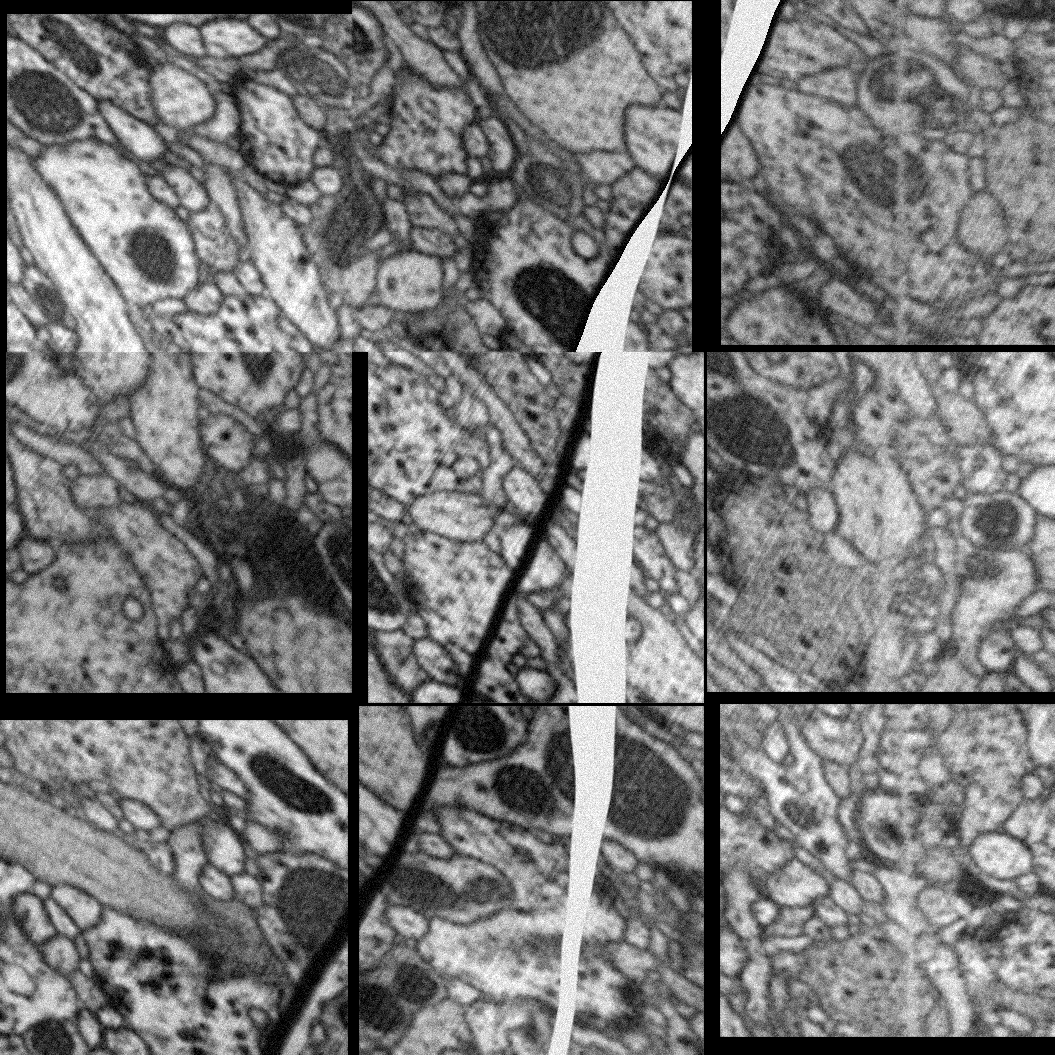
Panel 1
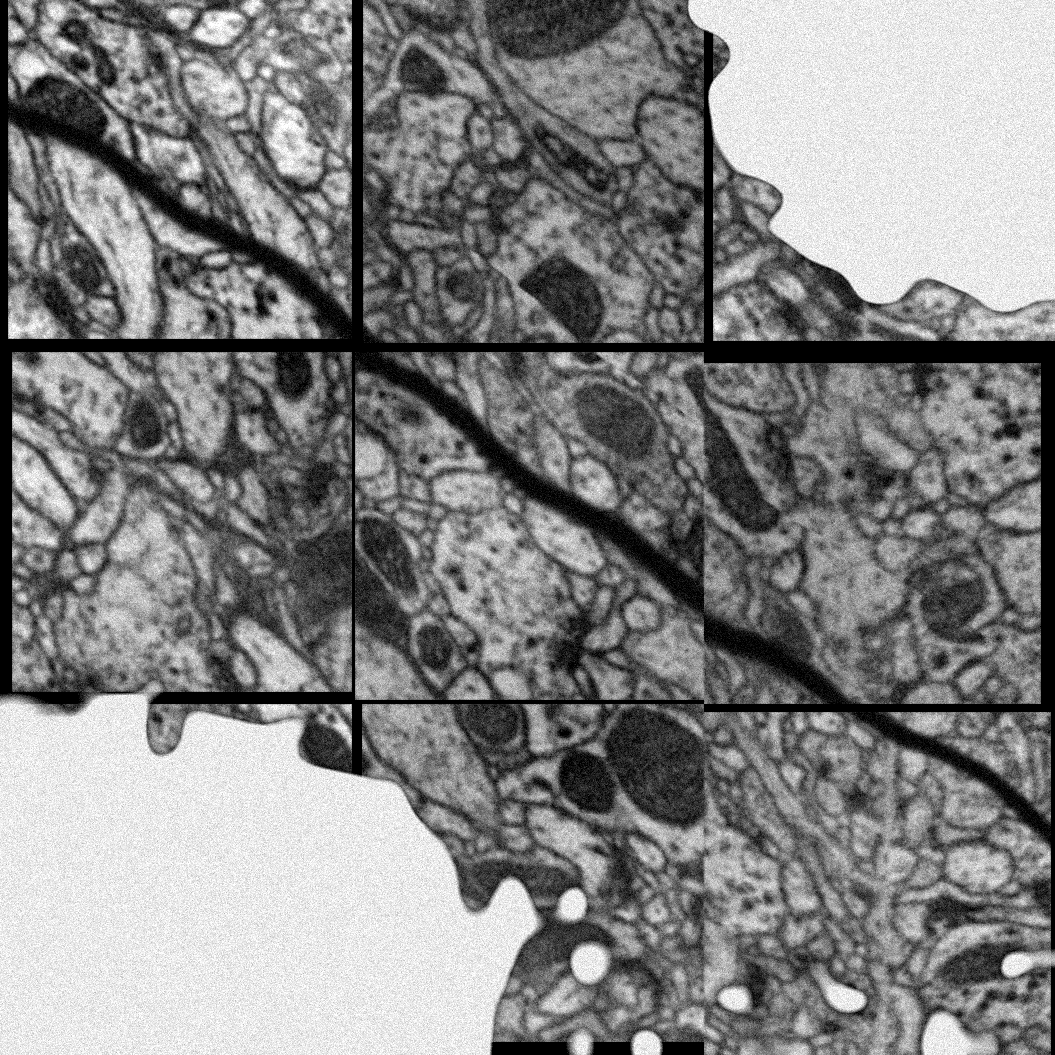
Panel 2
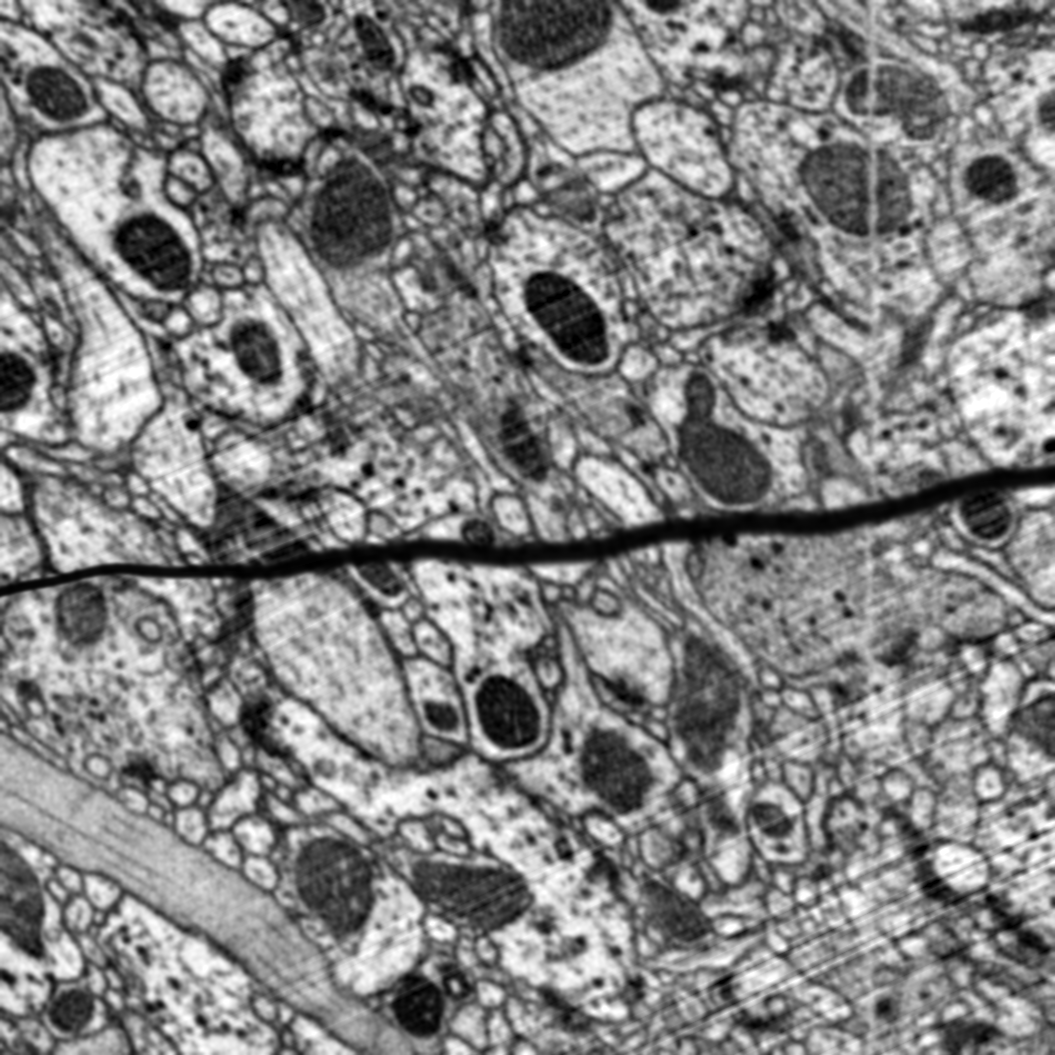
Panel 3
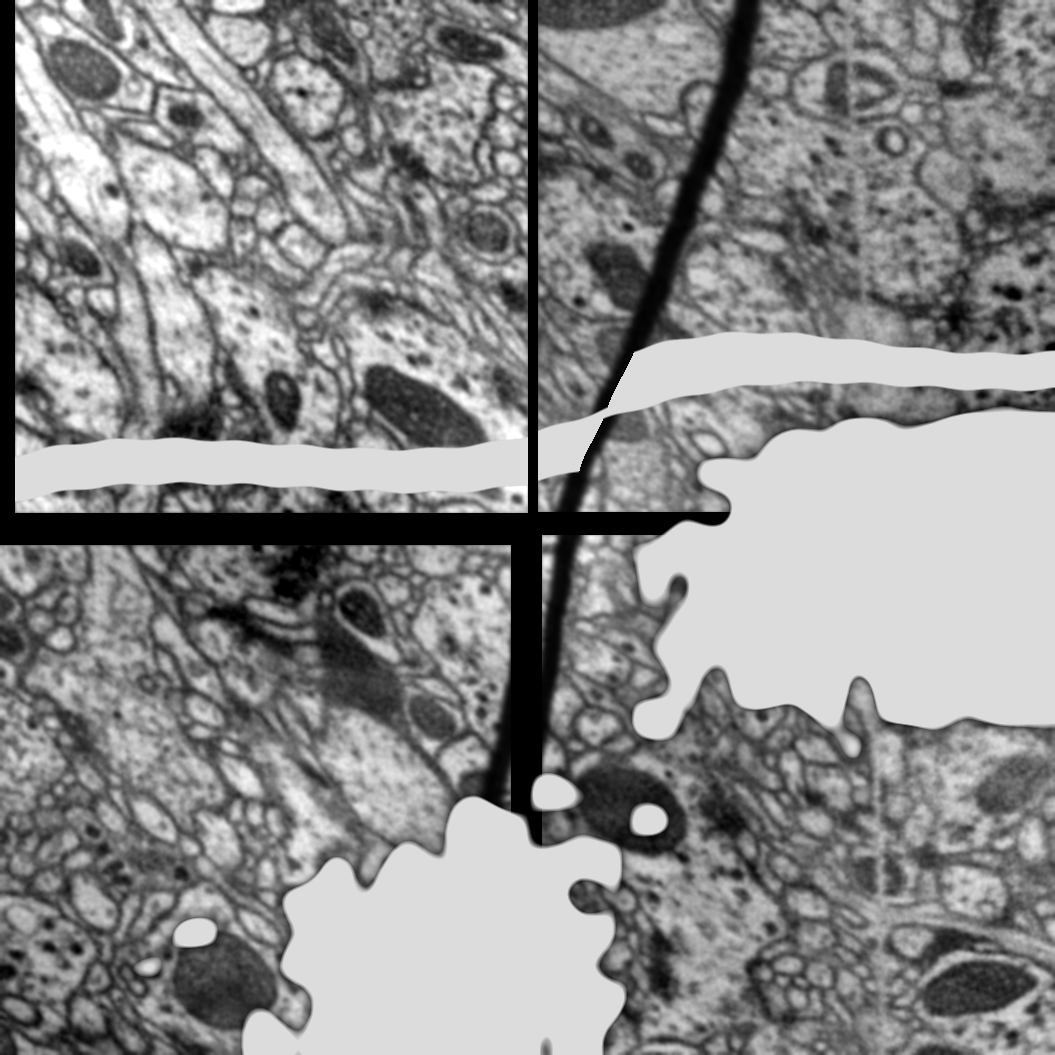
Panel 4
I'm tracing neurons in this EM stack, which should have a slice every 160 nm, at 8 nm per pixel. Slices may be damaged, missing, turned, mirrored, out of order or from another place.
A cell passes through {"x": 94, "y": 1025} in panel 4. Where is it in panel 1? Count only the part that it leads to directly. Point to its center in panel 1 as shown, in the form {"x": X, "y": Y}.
{"x": 61, "y": 956}

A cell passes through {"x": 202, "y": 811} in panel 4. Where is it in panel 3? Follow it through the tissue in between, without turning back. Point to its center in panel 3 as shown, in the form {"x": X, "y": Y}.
{"x": 257, "y": 837}

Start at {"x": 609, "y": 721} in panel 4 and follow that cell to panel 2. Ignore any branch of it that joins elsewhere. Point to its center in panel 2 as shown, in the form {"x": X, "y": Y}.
{"x": 613, "y": 686}

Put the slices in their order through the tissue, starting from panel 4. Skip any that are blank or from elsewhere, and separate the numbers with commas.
4, 2, 1, 3

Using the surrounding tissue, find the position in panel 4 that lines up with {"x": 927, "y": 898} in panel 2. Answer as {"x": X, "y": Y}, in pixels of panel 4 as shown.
{"x": 924, "y": 923}

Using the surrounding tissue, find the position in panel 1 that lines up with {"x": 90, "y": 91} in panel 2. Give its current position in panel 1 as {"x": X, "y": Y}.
{"x": 74, "y": 87}

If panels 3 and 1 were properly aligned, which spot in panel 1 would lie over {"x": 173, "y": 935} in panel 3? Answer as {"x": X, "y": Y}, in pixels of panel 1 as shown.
{"x": 159, "y": 961}

